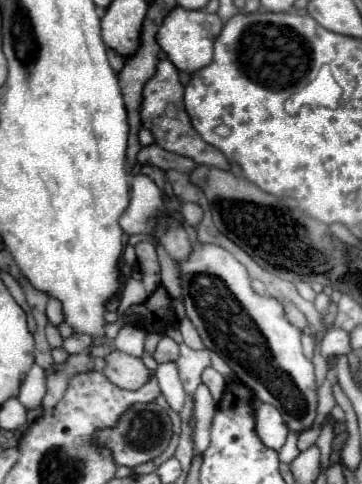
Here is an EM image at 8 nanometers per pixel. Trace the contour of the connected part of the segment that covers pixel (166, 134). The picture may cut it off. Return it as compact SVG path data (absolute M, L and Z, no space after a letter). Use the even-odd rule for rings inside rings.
M161 60L159 62L155 76L143 88L141 124L147 130L151 130L153 138L155 138L155 144L161 146L167 152L175 152L179 156L193 158L197 164L207 164L207 166L215 166L215 168L221 168L221 170L229 170L231 168L227 158L217 148L213 148L207 142L203 142L203 138L191 126L191 120L189 120L189 116L185 112L185 106L183 106L183 84L179 82L177 68L169 60ZM169 108L171 108L171 116L167 112Z

